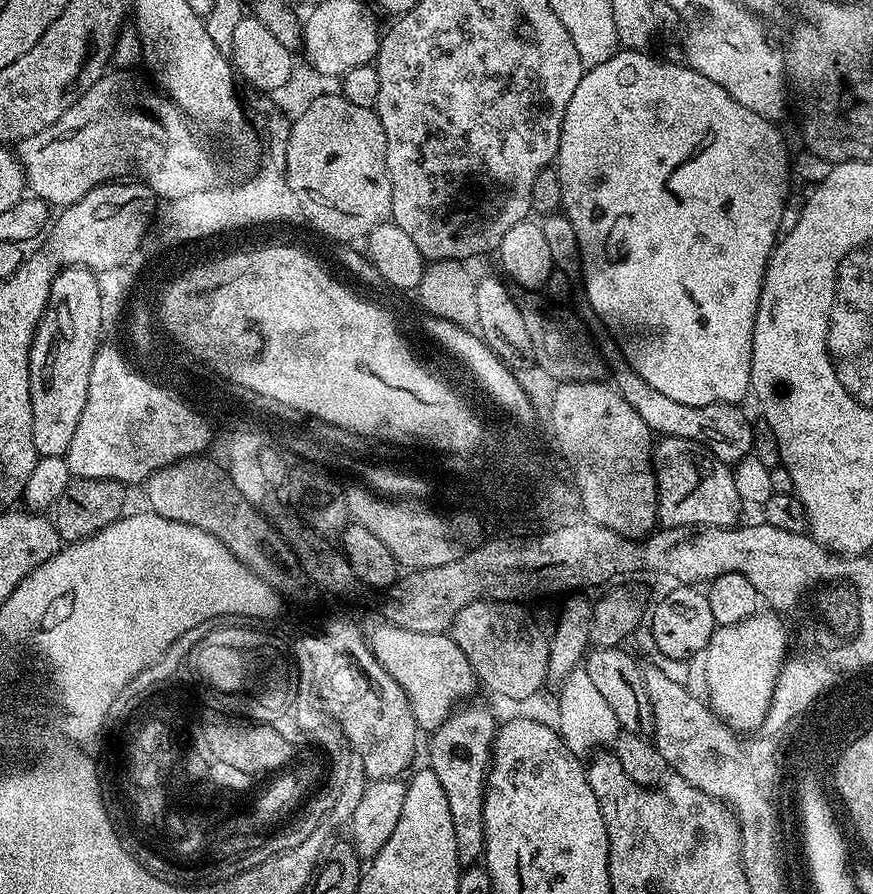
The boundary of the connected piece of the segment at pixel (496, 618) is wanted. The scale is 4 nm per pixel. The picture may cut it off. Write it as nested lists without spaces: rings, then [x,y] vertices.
[[[479,600],[458,610],[458,618],[454,618],[450,629],[452,640],[462,646],[462,654],[466,654],[477,681],[508,700],[528,700],[548,680],[548,636],[520,608],[523,607],[516,602]]]

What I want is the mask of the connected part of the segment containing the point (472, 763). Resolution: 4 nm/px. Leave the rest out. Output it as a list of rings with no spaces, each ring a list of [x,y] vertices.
[[[465,702],[438,726],[436,732],[431,733],[428,744],[427,767],[438,774],[438,782],[442,782],[442,790],[446,790],[446,802],[450,802],[450,814],[454,818],[454,840],[457,843],[459,864],[462,868],[473,867],[484,852],[484,785],[488,782],[488,772],[493,764],[492,744],[496,740],[498,720],[492,717],[488,708],[480,704]]]

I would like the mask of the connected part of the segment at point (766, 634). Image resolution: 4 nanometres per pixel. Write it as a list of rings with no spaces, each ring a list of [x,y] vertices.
[[[768,610],[757,611],[755,616],[746,618],[738,624],[726,624],[717,627],[712,633],[708,647],[702,653],[704,659],[704,684],[708,687],[706,703],[724,722],[731,722],[735,728],[759,728],[766,718],[771,706],[777,680],[782,676],[784,655],[788,652],[790,628],[779,615]]]

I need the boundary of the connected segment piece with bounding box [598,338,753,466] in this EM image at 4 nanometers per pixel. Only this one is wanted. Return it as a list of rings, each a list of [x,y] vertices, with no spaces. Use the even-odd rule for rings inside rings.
[[[615,339],[599,341],[598,348],[603,359],[612,367],[611,383],[617,392],[634,406],[634,411],[642,422],[657,437],[677,436],[702,444],[712,455],[719,458],[723,464],[736,466],[736,463],[752,452],[753,421],[743,412],[740,404],[711,404],[710,406],[686,406],[682,402],[674,402],[674,398],[666,398],[666,394],[658,394],[650,382],[641,378],[628,364],[624,353],[620,351]]]

